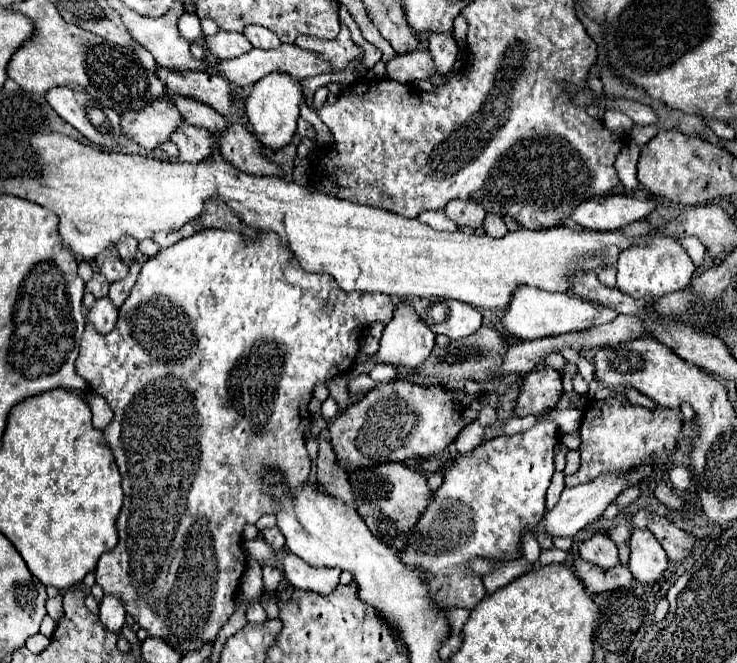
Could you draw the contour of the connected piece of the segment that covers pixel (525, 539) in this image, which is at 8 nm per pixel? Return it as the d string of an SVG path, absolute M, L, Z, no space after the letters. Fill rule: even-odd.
M524 532L524 536L522 536L522 556L528 562L538 562L540 544L536 540L536 532Z

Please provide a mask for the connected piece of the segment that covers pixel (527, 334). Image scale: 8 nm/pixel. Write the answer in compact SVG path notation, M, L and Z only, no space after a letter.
M520 286L514 292L512 304L508 306L506 314L502 316L504 332L512 338L518 340L534 340L534 338L544 338L544 336L558 336L564 332L574 332L574 330L588 330L592 326L608 324L618 316L616 310L608 306L600 306L596 302L584 300L576 294L560 294L560 292L544 292L540 288L530 288L530 286Z

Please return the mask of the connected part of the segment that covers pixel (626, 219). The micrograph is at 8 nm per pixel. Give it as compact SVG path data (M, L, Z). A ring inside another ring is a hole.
M628 194L596 196L572 210L572 220L586 230L618 230L632 222L646 218L656 208L650 198L636 198Z

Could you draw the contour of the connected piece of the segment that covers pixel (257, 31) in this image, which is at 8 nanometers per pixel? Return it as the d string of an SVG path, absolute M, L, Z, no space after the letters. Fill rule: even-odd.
M248 26L248 28L244 30L244 36L250 40L250 44L252 44L254 48L264 48L264 50L268 50L268 48L280 46L280 40L276 38L276 34L270 32L270 30L264 28L264 26Z

